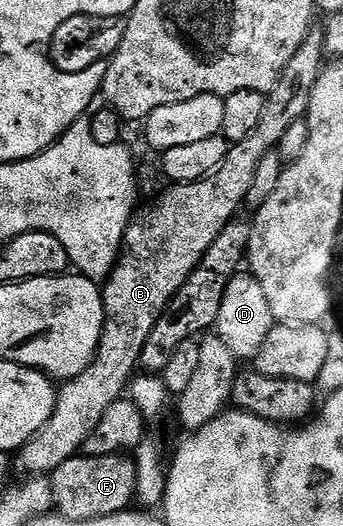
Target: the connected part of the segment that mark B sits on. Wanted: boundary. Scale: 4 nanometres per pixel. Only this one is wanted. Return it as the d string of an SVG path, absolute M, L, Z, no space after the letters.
M315 26L301 42L297 54L285 62L277 86L266 92L265 110L261 110L261 122L257 122L253 134L231 144L225 162L221 162L215 172L210 172L206 180L167 186L155 204L144 210L143 220L135 218L131 221L121 255L101 288L103 333L95 357L84 372L58 389L49 422L45 422L39 433L19 449L17 459L25 471L31 472L27 474L53 473L61 462L80 455L85 438L93 434L105 410L109 410L113 402L124 399L139 368L145 338L153 334L153 326L157 326L177 290L181 290L189 274L193 274L205 256L205 250L209 250L221 230L240 215L239 207L244 207L253 178L257 176L257 166L261 166L261 158L278 149L281 137L293 122L306 117L313 86L324 67L323 28Z

